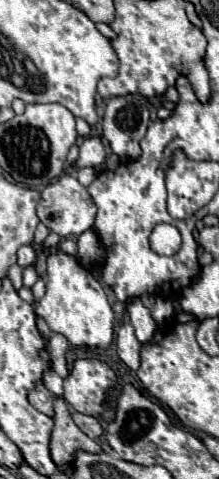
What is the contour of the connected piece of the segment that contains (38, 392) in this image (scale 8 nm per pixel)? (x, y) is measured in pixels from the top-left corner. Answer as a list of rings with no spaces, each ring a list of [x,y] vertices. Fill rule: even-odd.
[[[39,383],[39,385],[29,393],[29,403],[31,403],[37,411],[45,413],[47,417],[53,417],[53,395],[47,391],[47,387],[45,387],[43,383]]]

